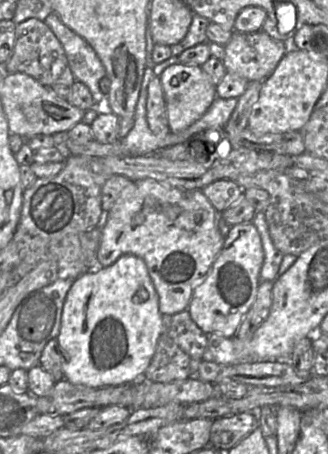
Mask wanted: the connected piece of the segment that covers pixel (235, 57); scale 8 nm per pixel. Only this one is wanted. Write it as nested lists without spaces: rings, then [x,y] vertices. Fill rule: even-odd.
[[[262,30],[254,33],[233,31],[229,42],[224,46],[222,63],[227,72],[235,73],[249,82],[264,81],[273,73],[284,54],[291,50],[301,50],[292,44],[292,39],[276,40]]]

